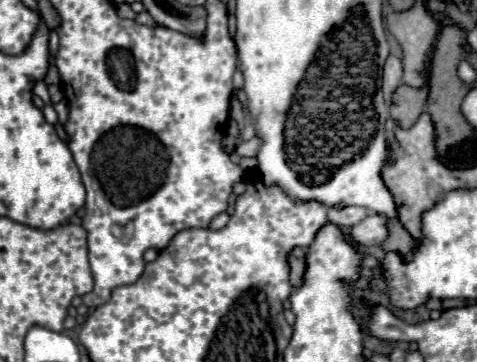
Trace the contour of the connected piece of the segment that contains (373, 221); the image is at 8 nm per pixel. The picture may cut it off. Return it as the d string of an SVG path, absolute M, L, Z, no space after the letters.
M380 213L368 215L364 221L352 227L350 237L354 243L360 247L370 247L370 245L382 245L388 239L388 219Z

